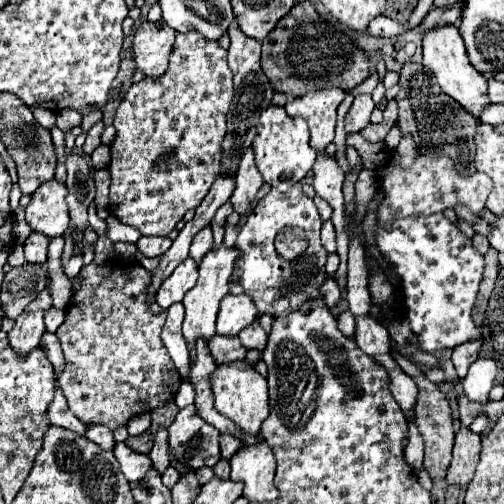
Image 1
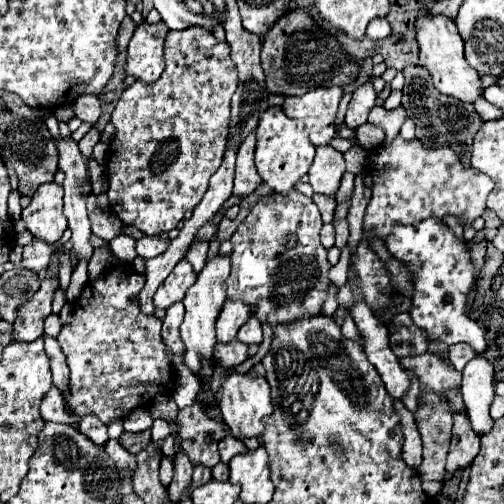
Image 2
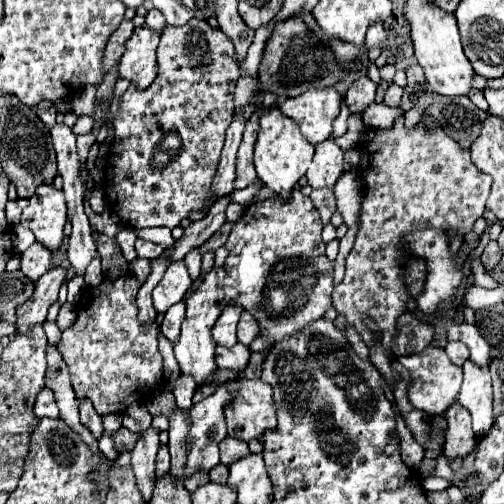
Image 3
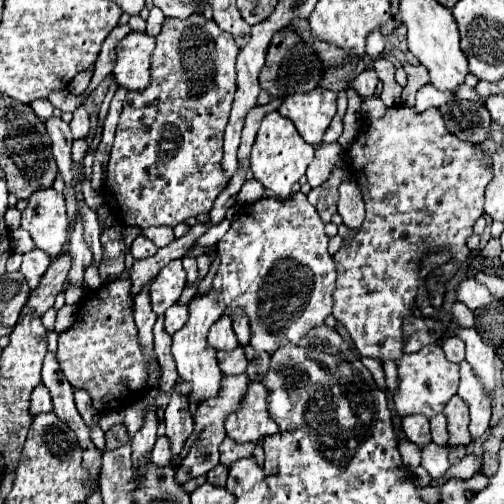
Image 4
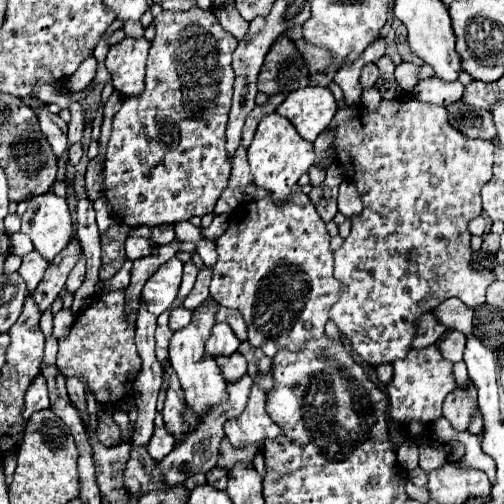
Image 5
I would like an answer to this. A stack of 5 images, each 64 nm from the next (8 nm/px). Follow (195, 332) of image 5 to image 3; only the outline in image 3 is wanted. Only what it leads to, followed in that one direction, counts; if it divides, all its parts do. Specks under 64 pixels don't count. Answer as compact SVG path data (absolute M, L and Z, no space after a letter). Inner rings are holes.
M214 266L204 274L200 286L188 294L188 298L186 298L186 320L182 322L180 340L174 346L174 354L176 354L176 360L180 364L182 374L194 376L198 386L202 386L204 382L212 380L212 374L216 370L216 362L214 362L216 342L212 338L212 326L214 326L214 322L218 320L220 312L226 306L224 288L222 288L222 282L220 282L222 278L226 278L224 266L220 266L220 268Z

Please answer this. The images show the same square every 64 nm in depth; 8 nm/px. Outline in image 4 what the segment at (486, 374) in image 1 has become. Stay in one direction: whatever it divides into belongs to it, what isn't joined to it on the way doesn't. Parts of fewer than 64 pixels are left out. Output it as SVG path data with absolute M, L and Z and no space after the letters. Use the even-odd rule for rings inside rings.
M464 360L460 362L460 388L458 396L468 404L470 408L470 432L472 438L480 438L490 428L490 396L480 384L480 380L474 376L472 366Z

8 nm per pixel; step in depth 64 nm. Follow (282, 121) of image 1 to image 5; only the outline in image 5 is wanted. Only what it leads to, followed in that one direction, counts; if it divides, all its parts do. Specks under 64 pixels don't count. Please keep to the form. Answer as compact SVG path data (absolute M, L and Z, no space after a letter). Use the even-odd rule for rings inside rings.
M276 112L262 118L262 122L254 134L254 140L248 148L248 164L250 164L250 172L254 176L254 184L266 188L274 200L286 200L290 196L292 186L298 182L298 178L302 174L308 172L308 168L314 164L314 160L316 160L316 154L314 154L312 142L306 142L296 132L292 122L288 122L284 116L280 116Z

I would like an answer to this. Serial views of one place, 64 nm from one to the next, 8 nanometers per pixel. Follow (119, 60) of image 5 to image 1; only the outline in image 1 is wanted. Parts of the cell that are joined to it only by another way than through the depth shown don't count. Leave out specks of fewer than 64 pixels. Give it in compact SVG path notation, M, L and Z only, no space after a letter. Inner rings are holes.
M164 20L142 22L134 34L134 62L146 76L158 78L168 70L168 58L174 46L176 30L168 28Z

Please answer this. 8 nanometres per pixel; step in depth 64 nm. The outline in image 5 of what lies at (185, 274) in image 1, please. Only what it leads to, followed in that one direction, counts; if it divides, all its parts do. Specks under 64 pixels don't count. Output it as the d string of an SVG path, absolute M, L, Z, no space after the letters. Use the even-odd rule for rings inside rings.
M172 258L168 260L168 264L162 264L156 270L156 274L144 284L142 304L146 304L154 316L160 316L162 312L170 310L172 302L176 300L180 282L182 282L182 262L178 258Z

